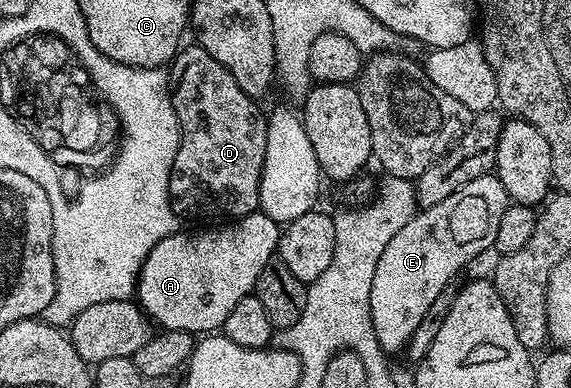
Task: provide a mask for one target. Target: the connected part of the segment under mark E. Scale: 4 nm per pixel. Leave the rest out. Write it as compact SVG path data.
M492 173L482 175L469 185L457 189L441 205L433 205L416 213L403 229L394 234L389 245L377 261L377 269L374 270L373 287L370 290L369 309L372 310L373 329L380 345L388 353L402 352L406 348L417 325L425 319L425 313L429 305L437 300L439 294L446 292L451 286L451 278L462 267L467 267L478 255L489 252L495 246L497 237L497 225L501 225L501 213L509 205L505 185L501 185L499 176Z

